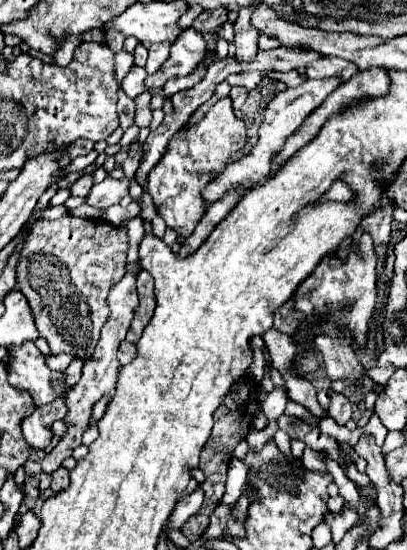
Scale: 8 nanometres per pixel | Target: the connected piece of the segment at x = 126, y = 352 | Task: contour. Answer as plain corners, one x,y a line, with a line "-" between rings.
122,341
120,349
118,349
118,361
120,361
120,365
128,365
130,361
134,361
136,355
138,355
136,345
130,343
130,341

